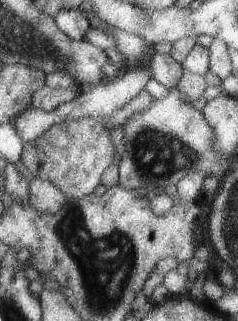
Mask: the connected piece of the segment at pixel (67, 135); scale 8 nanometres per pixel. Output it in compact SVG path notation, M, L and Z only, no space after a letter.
M81 117L54 124L36 139L23 143L20 160L28 168L28 175L49 181L68 200L77 200L92 194L102 172L114 161L114 153L104 123L96 118Z

